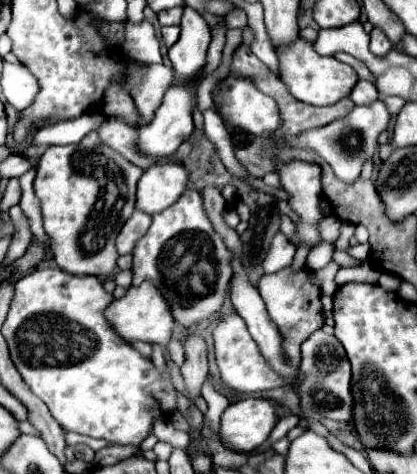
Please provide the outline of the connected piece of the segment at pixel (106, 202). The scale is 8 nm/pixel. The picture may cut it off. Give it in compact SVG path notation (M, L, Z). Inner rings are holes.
M97 130L79 144L49 146L37 164L33 180L35 196L41 202L43 226L53 240L55 262L69 274L107 276L117 268L115 238L135 210L135 186L143 170L129 164L113 148L105 148Z

